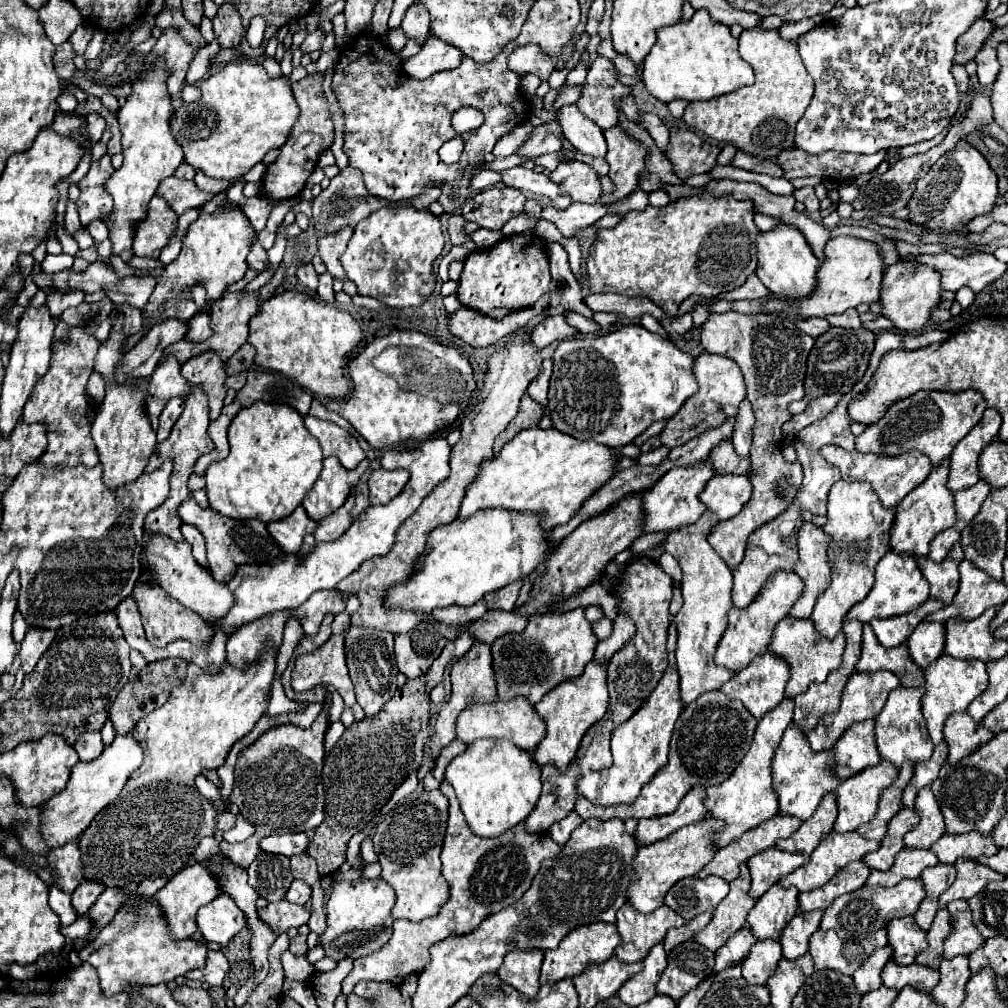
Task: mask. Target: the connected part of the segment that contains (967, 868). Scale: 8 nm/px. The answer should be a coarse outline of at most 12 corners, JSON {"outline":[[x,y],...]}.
{"outline":[[958,859],[956,881],[940,907],[970,899],[1004,875],[972,859]]}

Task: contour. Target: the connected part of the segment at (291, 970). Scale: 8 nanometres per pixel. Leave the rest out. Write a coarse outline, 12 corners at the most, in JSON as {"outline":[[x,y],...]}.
{"outline":[[282,953],[282,967],[288,979],[308,981],[314,967],[304,955]]}

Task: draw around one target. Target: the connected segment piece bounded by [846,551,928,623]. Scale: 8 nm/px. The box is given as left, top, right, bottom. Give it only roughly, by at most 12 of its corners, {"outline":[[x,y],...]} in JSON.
{"outline":[[886,553],[846,619],[904,615],[928,599],[916,559]]}

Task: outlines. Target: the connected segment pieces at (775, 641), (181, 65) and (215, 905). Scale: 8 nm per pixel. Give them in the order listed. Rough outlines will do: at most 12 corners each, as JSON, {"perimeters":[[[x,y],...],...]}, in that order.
{"perimeters":[[[786,617],[768,651],[790,665],[784,699],[840,667],[844,635],[832,641],[810,619]],[[176,27],[162,31],[144,63],[164,57],[170,77],[168,91],[180,93],[192,47]],[[220,895],[198,909],[198,933],[228,945],[248,927],[246,915]]]}

